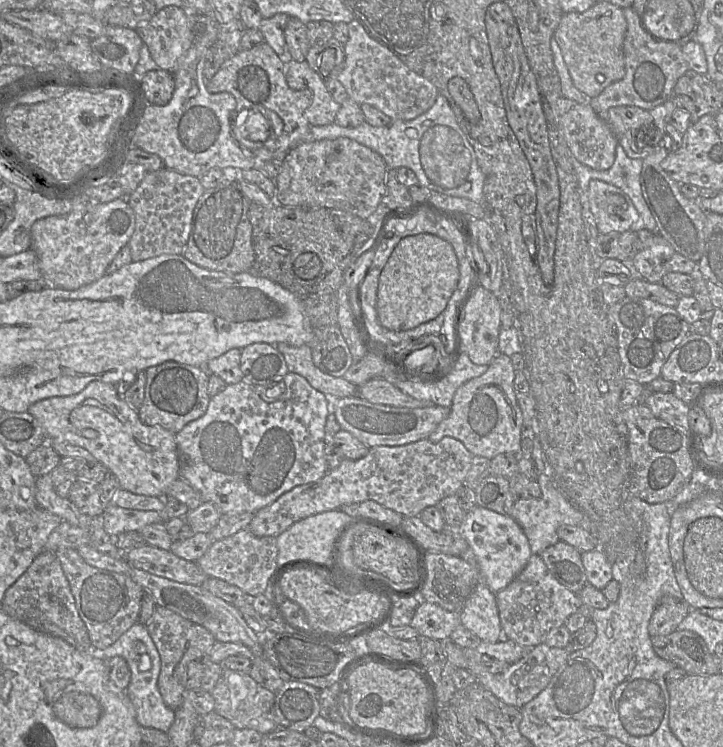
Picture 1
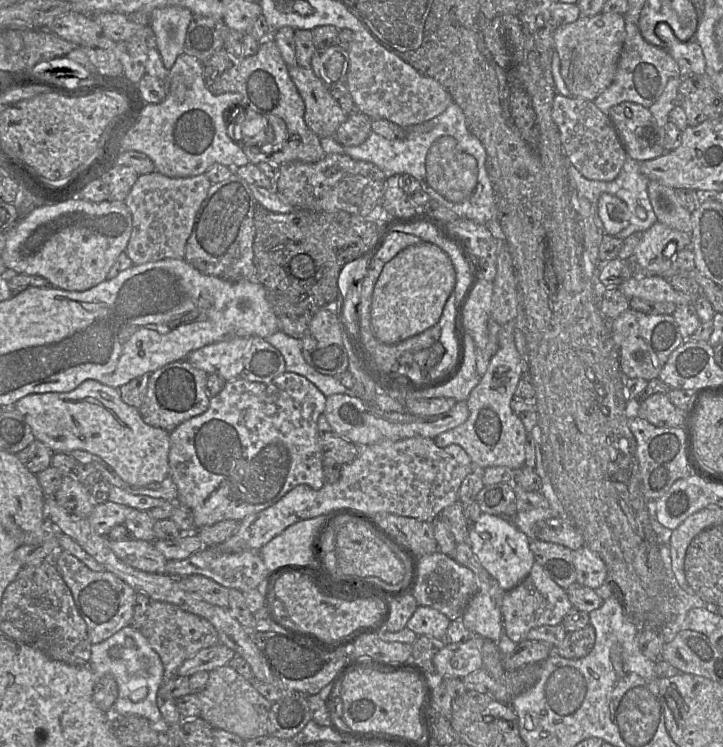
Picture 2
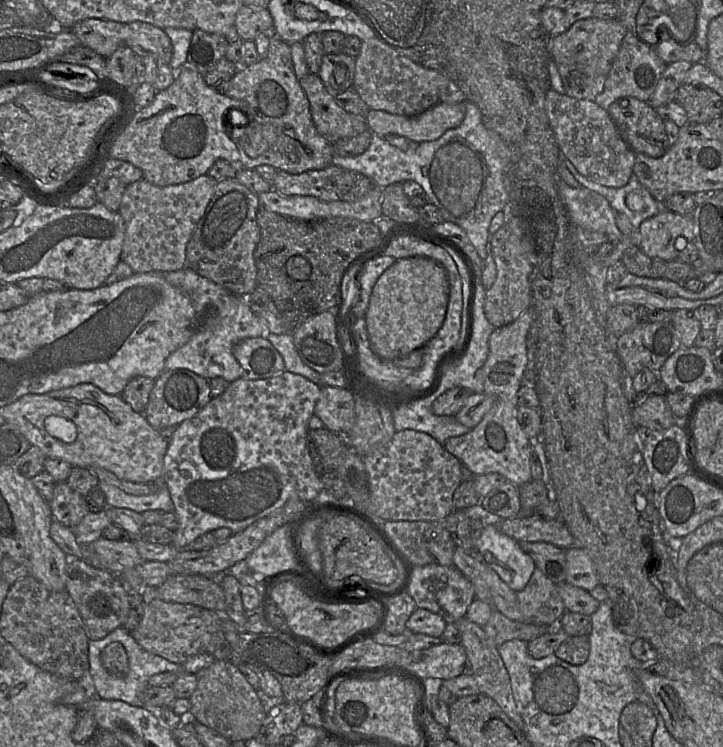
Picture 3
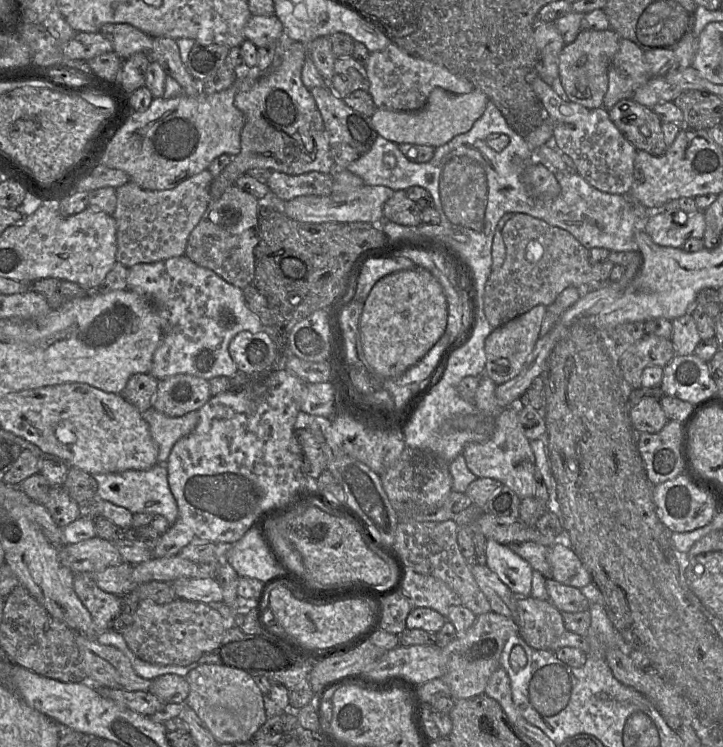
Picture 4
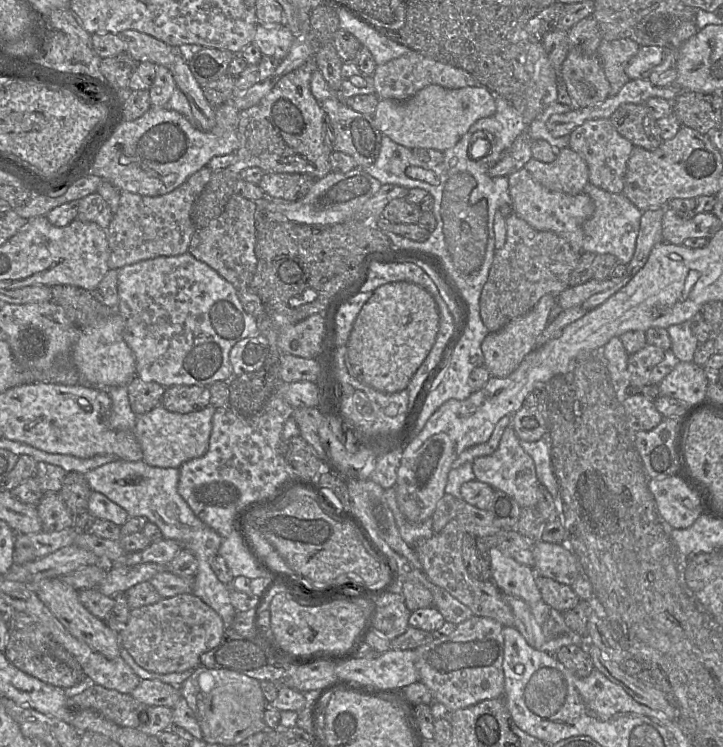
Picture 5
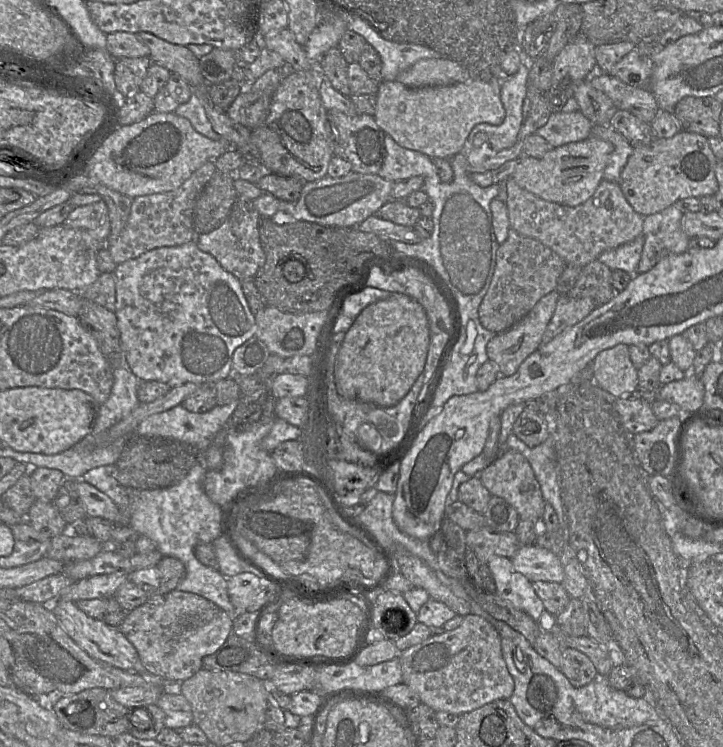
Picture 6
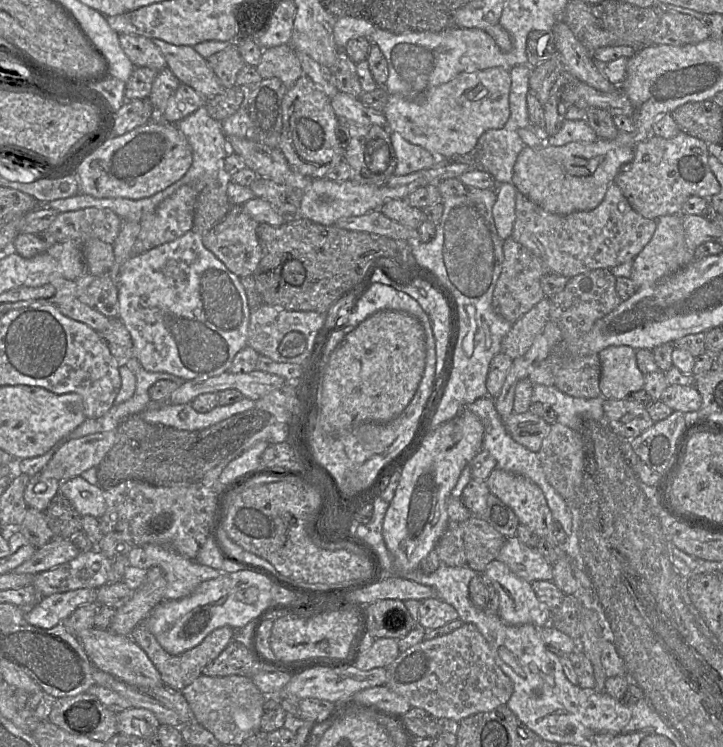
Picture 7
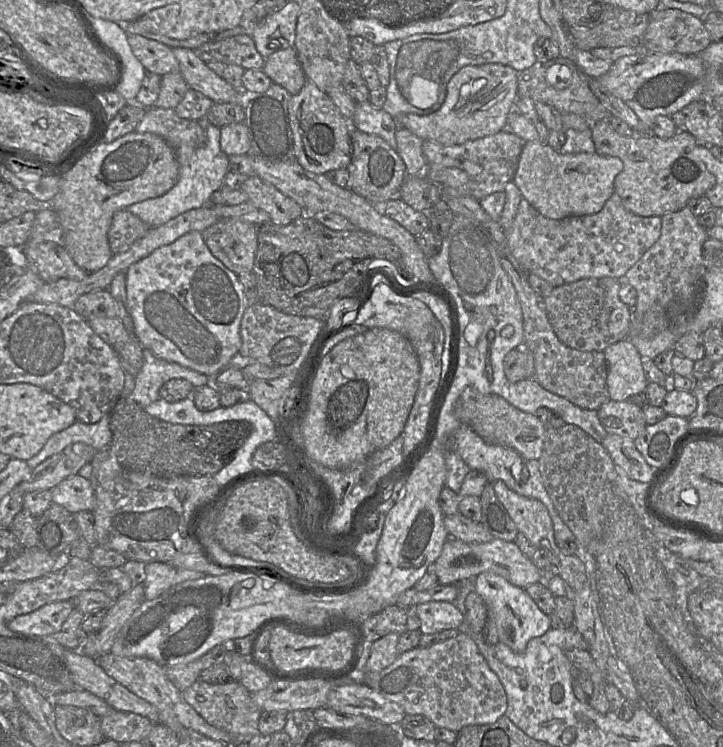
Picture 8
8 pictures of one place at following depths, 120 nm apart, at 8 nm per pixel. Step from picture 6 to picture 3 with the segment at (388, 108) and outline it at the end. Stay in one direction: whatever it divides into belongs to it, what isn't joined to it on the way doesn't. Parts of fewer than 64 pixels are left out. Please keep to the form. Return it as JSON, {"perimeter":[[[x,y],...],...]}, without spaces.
{"perimeter":[[[439,103],[416,116],[369,110],[365,116],[368,129],[379,137],[396,134],[416,142],[433,141],[447,130],[458,127],[465,117],[463,104]]]}

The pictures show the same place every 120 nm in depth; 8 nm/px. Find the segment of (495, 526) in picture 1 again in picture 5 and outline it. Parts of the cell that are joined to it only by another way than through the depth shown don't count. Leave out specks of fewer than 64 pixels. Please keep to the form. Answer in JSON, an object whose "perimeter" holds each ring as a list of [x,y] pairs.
{"perimeter":[[[495,547],[489,549],[489,555],[491,580],[501,593],[520,598],[527,604],[542,600],[532,567],[517,562]]]}

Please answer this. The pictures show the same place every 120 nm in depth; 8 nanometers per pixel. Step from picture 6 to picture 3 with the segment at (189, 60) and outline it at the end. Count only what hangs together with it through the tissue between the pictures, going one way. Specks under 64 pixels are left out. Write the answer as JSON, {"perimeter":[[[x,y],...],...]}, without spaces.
{"perimeter":[[[97,18],[82,20],[70,30],[82,46],[92,49],[104,58],[110,57],[129,36],[127,24]]]}

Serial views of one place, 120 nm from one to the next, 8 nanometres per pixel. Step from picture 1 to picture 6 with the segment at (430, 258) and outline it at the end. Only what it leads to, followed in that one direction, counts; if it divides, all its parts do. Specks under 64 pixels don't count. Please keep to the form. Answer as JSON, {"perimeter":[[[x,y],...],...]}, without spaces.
{"perimeter":[[[391,293],[389,297],[365,307],[346,332],[334,367],[336,389],[344,398],[382,407],[397,404],[422,373],[430,345],[429,321],[423,306],[414,298]]]}

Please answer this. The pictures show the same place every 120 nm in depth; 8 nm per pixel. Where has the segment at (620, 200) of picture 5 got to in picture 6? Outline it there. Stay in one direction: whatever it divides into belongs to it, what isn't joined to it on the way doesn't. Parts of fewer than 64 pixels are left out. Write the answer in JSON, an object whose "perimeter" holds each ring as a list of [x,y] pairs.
{"perimeter":[[[643,234],[631,242],[625,243],[617,248],[604,251],[598,260],[608,266],[611,270],[623,270],[634,276],[644,245]]]}

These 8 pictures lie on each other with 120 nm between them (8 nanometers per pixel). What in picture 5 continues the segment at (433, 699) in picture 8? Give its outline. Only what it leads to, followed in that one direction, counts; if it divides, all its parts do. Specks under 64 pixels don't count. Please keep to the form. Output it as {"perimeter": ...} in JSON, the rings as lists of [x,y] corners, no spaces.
{"perimeter":[[[473,615],[449,635],[415,649],[419,681],[431,691],[434,701],[456,711],[504,695],[502,629],[493,619]]]}

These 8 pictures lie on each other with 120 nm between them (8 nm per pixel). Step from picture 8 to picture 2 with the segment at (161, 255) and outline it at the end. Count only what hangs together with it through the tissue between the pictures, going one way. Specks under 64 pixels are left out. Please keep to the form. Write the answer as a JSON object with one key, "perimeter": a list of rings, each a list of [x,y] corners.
{"perimeter":[[[236,337],[194,350],[187,360],[208,375],[216,374],[226,382],[238,379],[243,370],[243,356],[248,352],[253,337]]]}

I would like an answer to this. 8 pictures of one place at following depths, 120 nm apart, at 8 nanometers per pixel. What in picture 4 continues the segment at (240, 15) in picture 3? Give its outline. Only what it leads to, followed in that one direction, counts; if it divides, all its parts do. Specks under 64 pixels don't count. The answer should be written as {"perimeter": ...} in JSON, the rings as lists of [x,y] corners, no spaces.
{"perimeter":[[[251,15],[245,28],[244,35],[257,48],[275,45],[284,35],[284,28],[276,15]]]}

